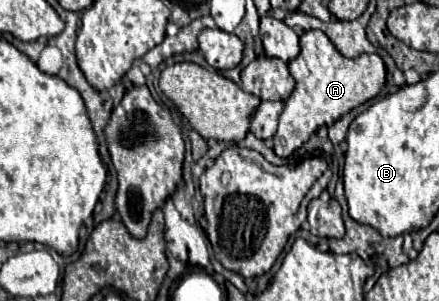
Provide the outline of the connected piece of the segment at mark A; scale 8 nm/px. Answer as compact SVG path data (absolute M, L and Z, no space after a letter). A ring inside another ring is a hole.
M318 29L304 31L300 35L300 55L288 63L288 69L296 81L296 87L284 101L278 131L272 139L272 147L278 157L290 157L310 139L312 133L316 133L318 127L332 125L354 107L376 97L386 81L386 67L380 55L364 53L360 57L348 59L332 45L328 35Z

